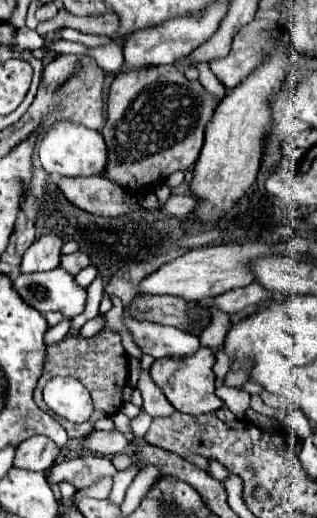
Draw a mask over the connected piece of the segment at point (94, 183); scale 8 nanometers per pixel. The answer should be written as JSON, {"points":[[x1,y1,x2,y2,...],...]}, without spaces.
{"points":[[106,177,60,179,58,187,70,203,94,215,117,217,143,209,139,204,135,207,126,204,124,190]]}

